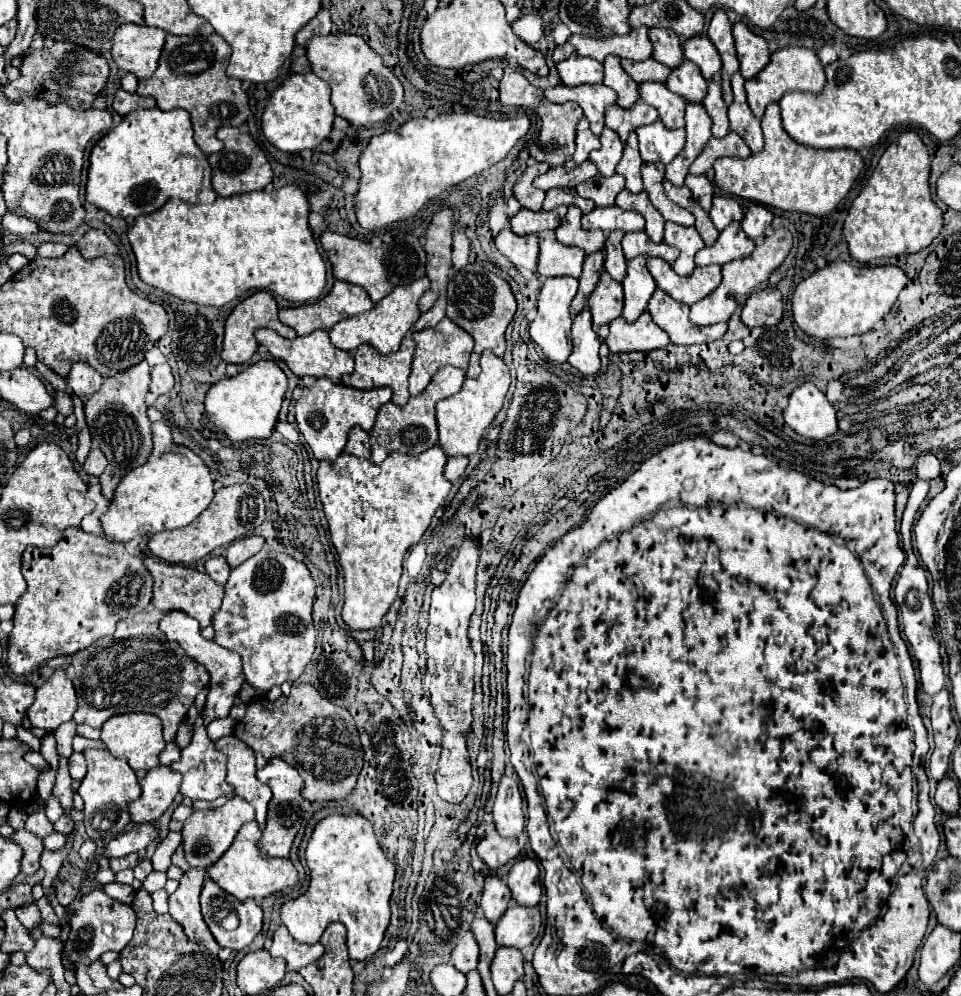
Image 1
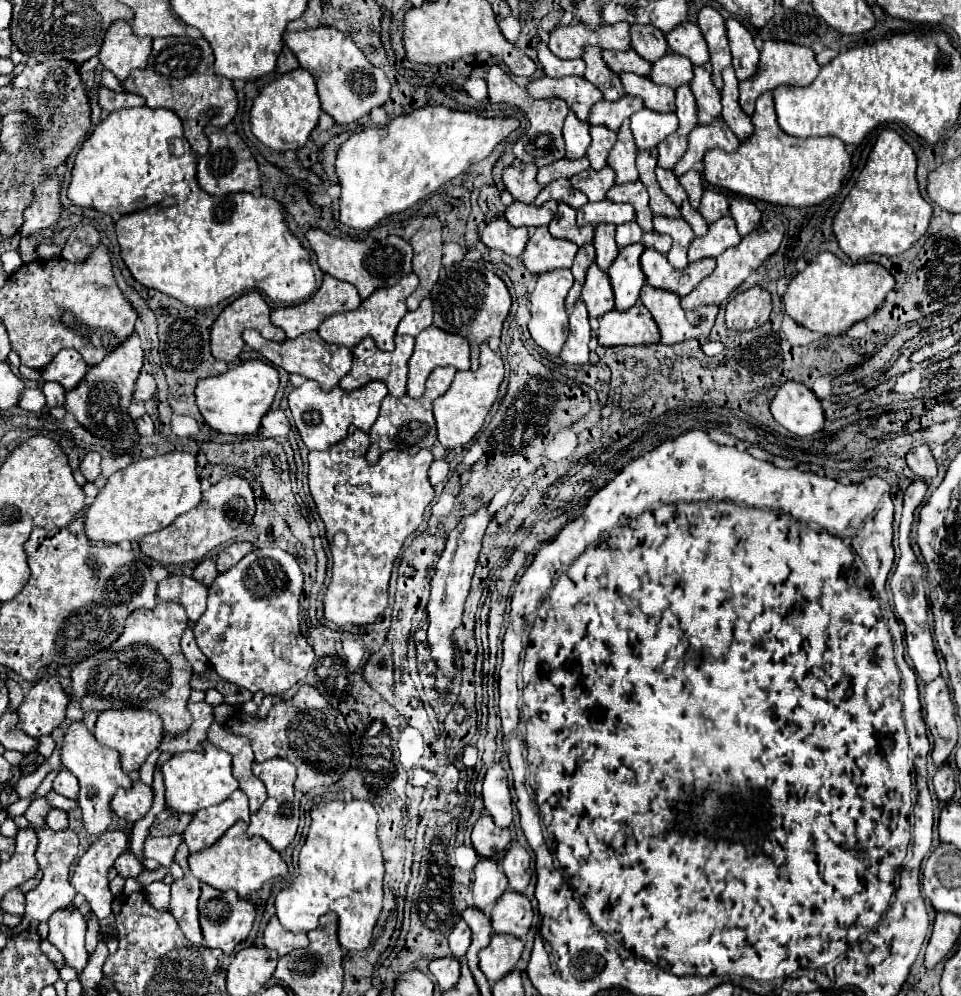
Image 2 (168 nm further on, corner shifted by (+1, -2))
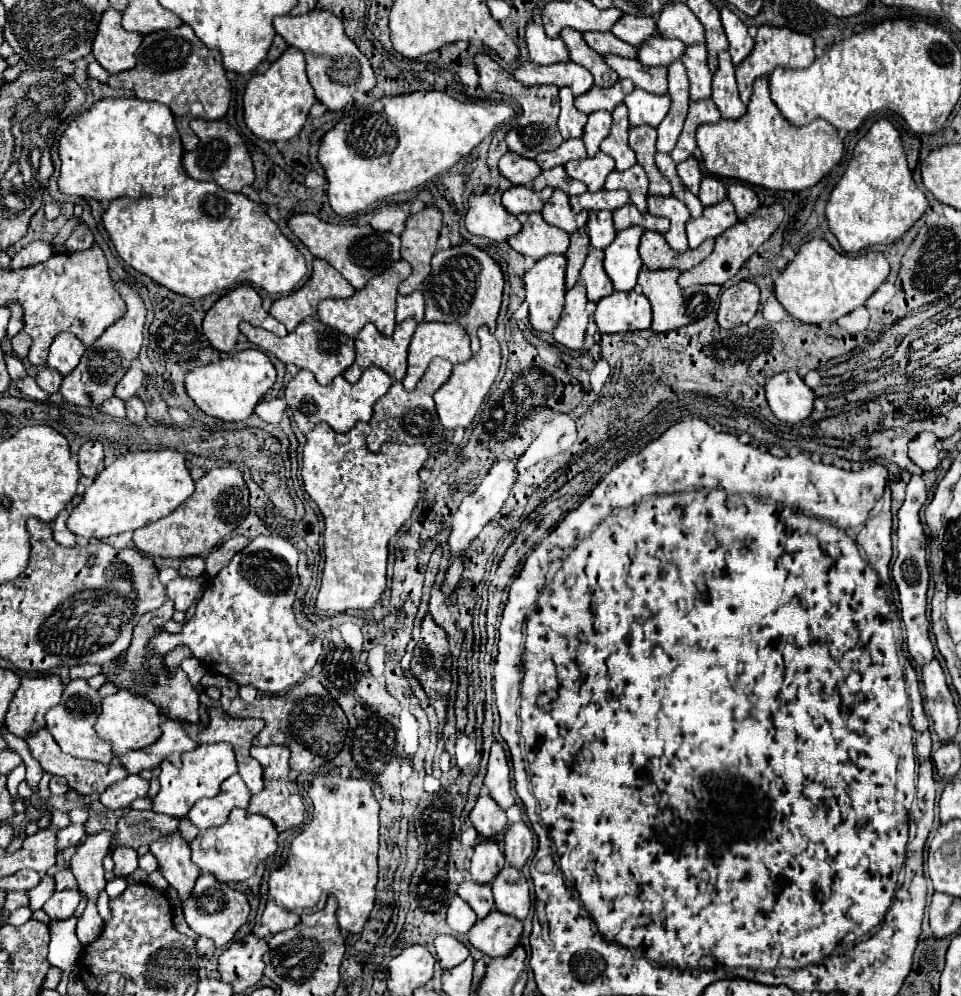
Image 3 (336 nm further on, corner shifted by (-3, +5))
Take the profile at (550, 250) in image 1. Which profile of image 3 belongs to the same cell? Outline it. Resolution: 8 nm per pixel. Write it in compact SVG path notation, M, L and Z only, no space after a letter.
M531 213L529 221L523 225L523 229L515 235L509 237L507 241L517 253L529 255L535 261L547 257L547 255L565 255L569 235L561 231L559 227L551 227L543 221L541 213Z

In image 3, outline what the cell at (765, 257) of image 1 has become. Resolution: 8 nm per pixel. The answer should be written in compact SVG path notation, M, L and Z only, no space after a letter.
M761 205L751 217L747 217L745 221L739 221L737 225L733 225L731 229L727 229L723 235L717 237L715 241L715 249L713 253L701 261L697 267L681 273L679 277L679 285L681 287L691 287L691 285L707 285L707 283L717 283L717 285L723 285L725 281L733 279L739 269L747 263L747 259L757 253L757 249L777 231L777 227L781 225L783 221L783 207L781 205Z

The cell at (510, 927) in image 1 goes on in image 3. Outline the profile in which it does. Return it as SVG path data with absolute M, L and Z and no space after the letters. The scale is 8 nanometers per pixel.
M505 865L503 871L495 877L491 887L495 897L495 907L501 913L507 913L519 921L527 917L531 909L531 897L529 897L527 879L519 869Z

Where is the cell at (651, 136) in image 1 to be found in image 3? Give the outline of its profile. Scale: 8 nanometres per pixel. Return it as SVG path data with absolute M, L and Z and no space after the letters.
M635 89L625 97L629 109L629 123L657 127L671 109L671 99L667 95L653 95L643 89Z

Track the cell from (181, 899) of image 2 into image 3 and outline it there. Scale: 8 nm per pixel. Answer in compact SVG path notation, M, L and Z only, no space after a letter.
M179 831L161 837L151 843L151 853L159 859L159 871L165 875L171 887L177 889L177 907L183 909L183 901L191 897L191 889L199 877L199 867L189 857L189 843L179 835Z

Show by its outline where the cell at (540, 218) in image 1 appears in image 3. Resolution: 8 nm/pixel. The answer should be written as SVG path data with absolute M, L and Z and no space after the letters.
M519 185L519 187L511 187L503 193L503 207L513 213L513 215L521 215L521 213L533 213L533 211L541 211L545 201L541 199L541 195L537 191L533 191L527 185Z

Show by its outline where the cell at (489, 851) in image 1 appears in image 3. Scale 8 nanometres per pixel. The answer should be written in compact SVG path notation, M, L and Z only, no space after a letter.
M481 791L473 811L469 813L469 819L481 835L481 839L493 839L495 835L501 835L507 829L505 811L497 807L497 803L487 791Z

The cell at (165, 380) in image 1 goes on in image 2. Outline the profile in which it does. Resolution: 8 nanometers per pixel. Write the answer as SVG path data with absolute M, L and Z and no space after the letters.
M141 372L137 382L135 382L135 390L133 390L133 400L135 402L145 402L149 400L153 394L157 392L157 384L153 380L153 376L149 372Z

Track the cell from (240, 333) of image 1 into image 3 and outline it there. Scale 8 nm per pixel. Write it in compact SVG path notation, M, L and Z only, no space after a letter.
M251 285L235 287L233 291L229 291L227 295L223 295L223 297L211 307L211 311L205 315L205 319L203 319L203 333L207 335L209 343L211 343L215 349L219 349L219 351L223 351L223 353L229 353L229 351L233 351L233 347L235 347L237 339L239 339L239 323L241 323L241 321L249 321L249 323L255 325L255 327L263 327L263 329L275 333L277 337L285 337L285 335L287 335L287 329L285 329L277 319L273 319L273 317L269 315L269 311L263 309L263 299L261 299L261 295L259 295Z

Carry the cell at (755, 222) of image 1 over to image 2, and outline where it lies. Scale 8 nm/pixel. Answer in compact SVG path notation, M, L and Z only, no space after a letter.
M735 198L731 202L729 210L731 210L731 216L737 222L737 230L739 230L741 236L745 236L747 232L755 230L759 226L759 222L761 222L761 212L759 212L759 208L751 200Z

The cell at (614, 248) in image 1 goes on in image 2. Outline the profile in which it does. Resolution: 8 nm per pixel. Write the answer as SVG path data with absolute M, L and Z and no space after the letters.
M597 224L595 226L595 236L593 236L593 246L595 246L595 262L597 266L607 272L611 266L611 260L615 260L619 248L615 244L615 226L613 224Z

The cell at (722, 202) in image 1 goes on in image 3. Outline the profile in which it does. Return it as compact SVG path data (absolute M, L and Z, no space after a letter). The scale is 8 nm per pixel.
M705 177L701 181L701 191L699 191L699 199L705 207L711 207L711 205L717 205L719 201L727 199L727 189L725 185L715 179L715 177Z

